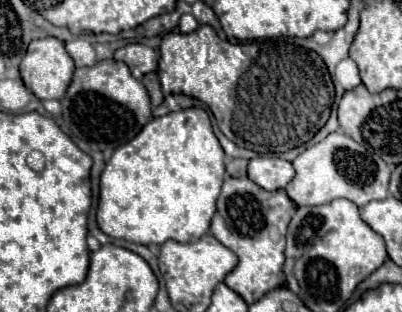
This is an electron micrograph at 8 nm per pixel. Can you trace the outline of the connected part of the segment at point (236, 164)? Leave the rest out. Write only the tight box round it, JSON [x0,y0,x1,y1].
[226,158,248,178]

